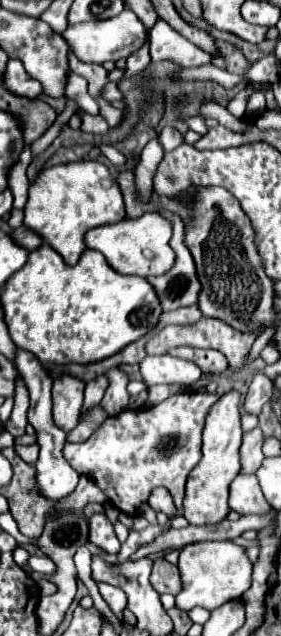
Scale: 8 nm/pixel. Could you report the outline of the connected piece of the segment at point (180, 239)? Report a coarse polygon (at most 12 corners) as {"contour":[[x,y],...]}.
{"contour":[[172,213],[176,265],[152,281],[164,311],[194,305],[200,283],[184,245],[184,225]]}

